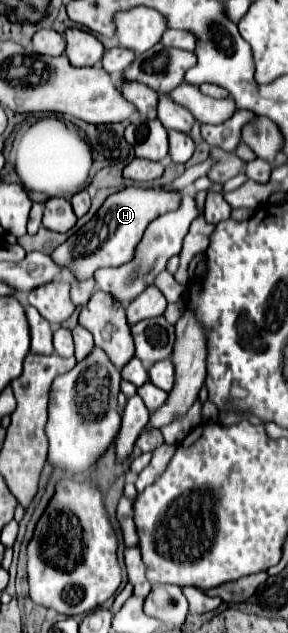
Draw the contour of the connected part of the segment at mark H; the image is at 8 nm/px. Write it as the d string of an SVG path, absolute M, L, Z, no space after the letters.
M127 186L103 202L103 206L97 210L95 218L87 222L83 228L77 230L75 236L69 236L61 246L57 246L51 254L51 258L71 274L75 274L75 280L87 280L95 274L99 268L113 268L129 262L133 258L133 250L137 248L137 242L141 242L143 232L151 220L157 216L175 210L181 204L181 192L177 190L163 190L163 188L137 188Z

